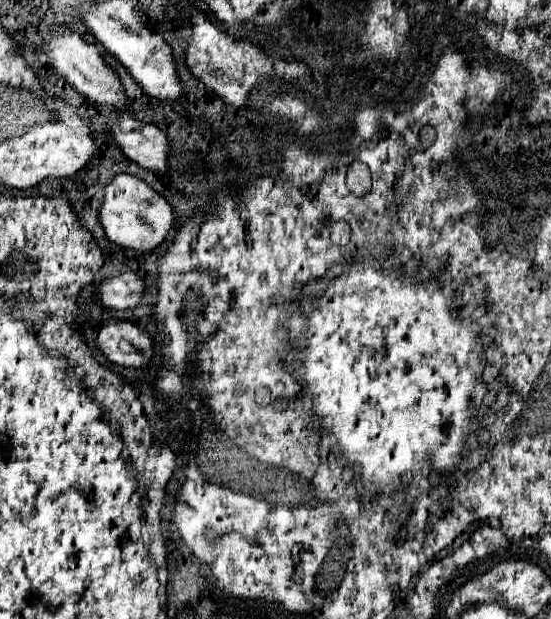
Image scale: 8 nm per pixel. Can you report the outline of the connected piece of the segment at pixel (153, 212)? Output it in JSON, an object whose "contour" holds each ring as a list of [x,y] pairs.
{"contour":[[[117,175],[105,187],[105,199],[99,211],[99,221],[111,243],[125,249],[151,253],[163,243],[169,229],[173,227],[173,207],[163,195],[159,195],[141,179],[133,175]]]}

